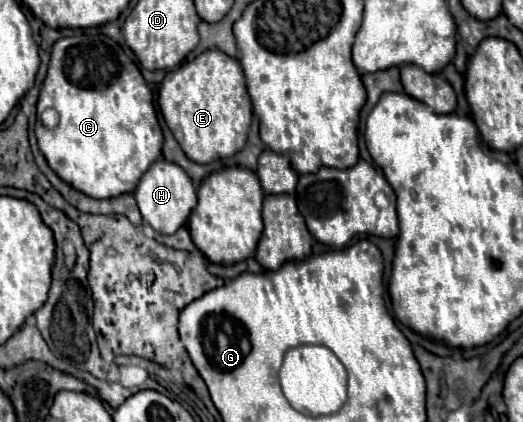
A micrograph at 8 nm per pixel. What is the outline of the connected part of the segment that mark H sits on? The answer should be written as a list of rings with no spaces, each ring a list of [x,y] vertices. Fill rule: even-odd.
[[[160,158],[148,168],[148,172],[138,182],[134,198],[138,202],[144,222],[148,222],[160,234],[174,234],[188,222],[192,208],[196,206],[196,188],[188,178],[188,174],[178,164]]]

